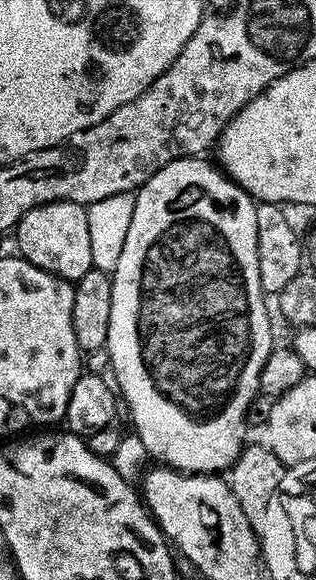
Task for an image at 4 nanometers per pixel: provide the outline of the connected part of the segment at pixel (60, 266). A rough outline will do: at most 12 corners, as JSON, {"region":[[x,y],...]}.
{"region":[[75,203],[31,211],[16,252],[76,283],[94,272],[89,211]]}

